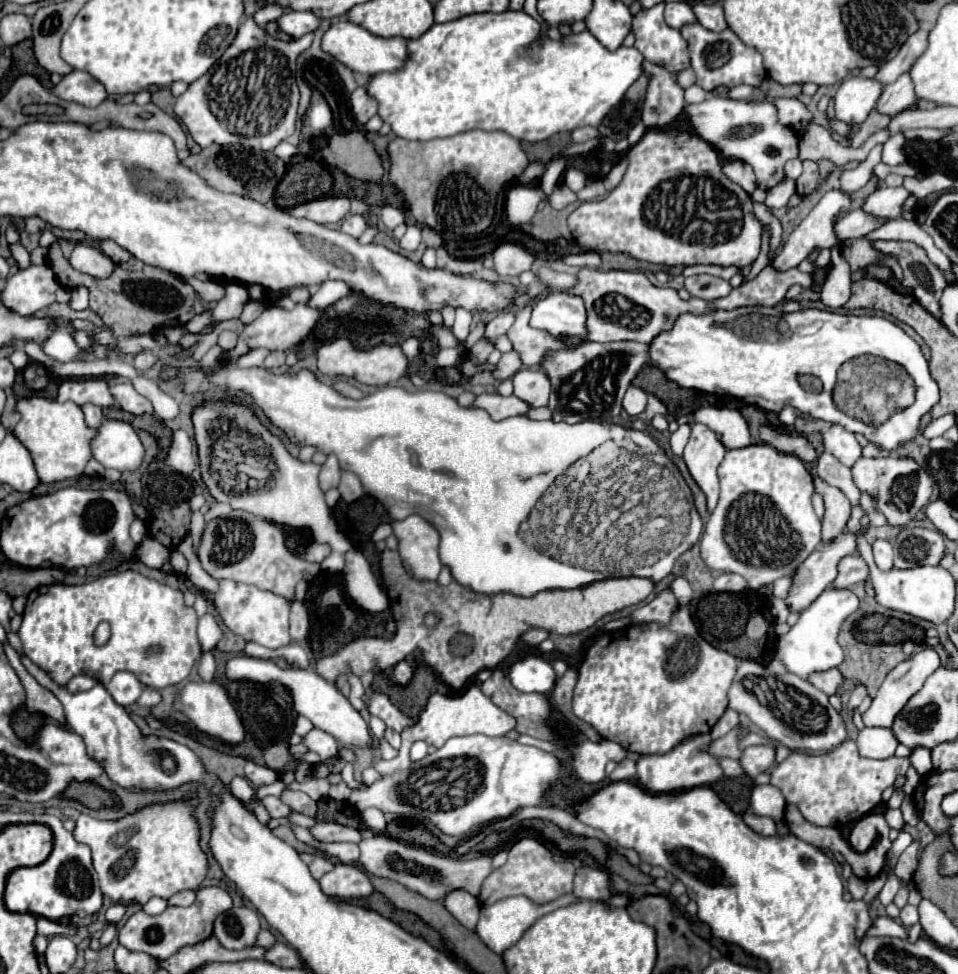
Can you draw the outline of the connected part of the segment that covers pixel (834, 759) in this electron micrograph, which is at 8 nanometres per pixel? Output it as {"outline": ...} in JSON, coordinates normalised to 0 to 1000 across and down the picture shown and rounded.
{"outline":[[[880,763],[874,769],[857,775],[828,771],[817,783],[805,792],[805,804],[815,810],[822,824],[834,829],[836,837],[855,849],[874,849],[884,843],[895,843],[907,835],[921,821],[924,808],[930,808],[936,796],[943,796],[951,783],[970,783],[974,792],[972,775],[968,769],[953,769],[949,777],[905,779],[899,777],[892,763]]]}

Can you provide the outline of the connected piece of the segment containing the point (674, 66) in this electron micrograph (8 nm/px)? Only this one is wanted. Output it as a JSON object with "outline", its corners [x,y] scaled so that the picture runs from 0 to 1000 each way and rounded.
{"outline":[[[692,3],[677,11],[667,11],[661,17],[663,50],[671,54],[675,63],[694,67],[703,77],[719,69],[719,48],[711,34],[698,28],[692,20]]]}

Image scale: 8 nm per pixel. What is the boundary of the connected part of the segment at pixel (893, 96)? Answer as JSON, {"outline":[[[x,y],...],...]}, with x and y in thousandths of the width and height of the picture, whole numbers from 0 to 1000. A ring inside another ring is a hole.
{"outline":[[[945,75],[934,85],[922,89],[922,95],[920,95],[913,112],[920,118],[932,120],[932,118],[941,116],[943,112],[949,112],[955,104],[957,104],[957,100],[953,95],[953,85],[951,85],[949,77]]]}

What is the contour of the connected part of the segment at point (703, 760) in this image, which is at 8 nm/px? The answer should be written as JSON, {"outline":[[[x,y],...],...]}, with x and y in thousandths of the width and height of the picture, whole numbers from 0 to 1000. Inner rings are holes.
{"outline":[[[721,755],[692,775],[671,775],[665,783],[665,800],[680,814],[703,814],[728,806],[742,806],[755,798],[751,779],[740,775],[742,755]]]}

